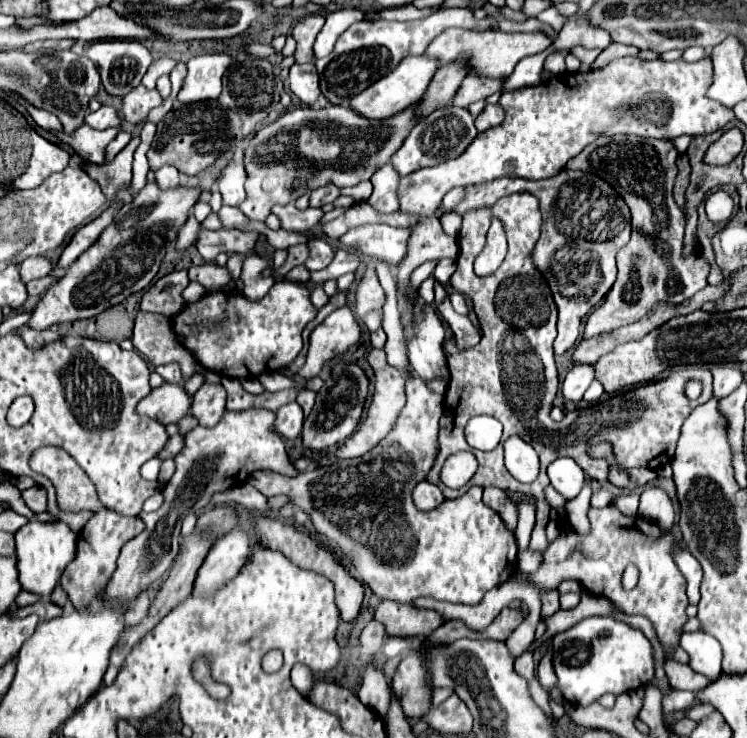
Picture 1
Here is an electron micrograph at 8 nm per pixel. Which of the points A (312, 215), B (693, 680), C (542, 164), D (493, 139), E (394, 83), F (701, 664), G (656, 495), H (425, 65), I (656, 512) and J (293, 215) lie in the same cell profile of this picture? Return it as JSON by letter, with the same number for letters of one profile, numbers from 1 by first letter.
{"A":1,"B":2,"C":3,"D":3,"E":4,"F":5,"G":6,"H":4,"I":6,"J":1}

